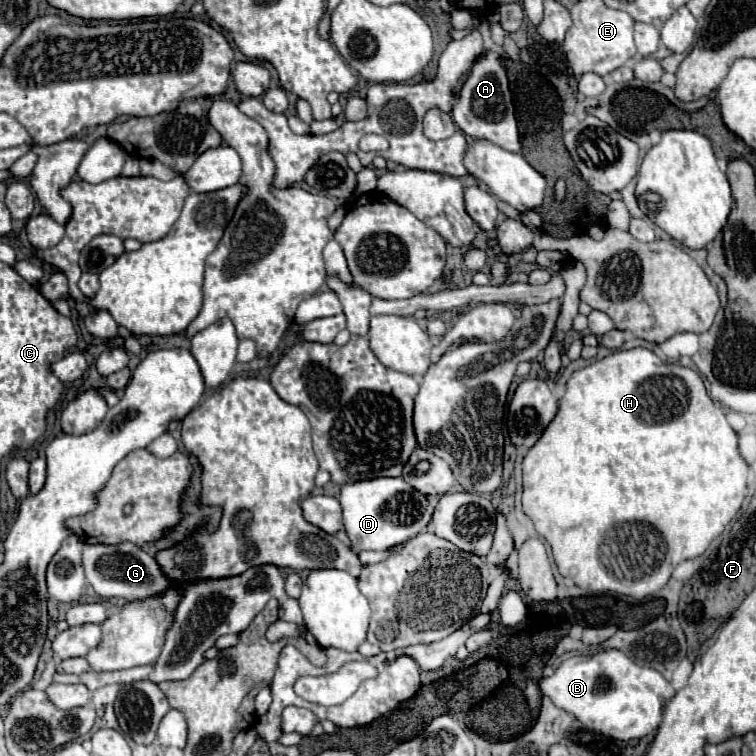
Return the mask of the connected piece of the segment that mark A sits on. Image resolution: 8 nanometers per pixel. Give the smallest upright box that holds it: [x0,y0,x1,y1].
[451,12,521,152]

